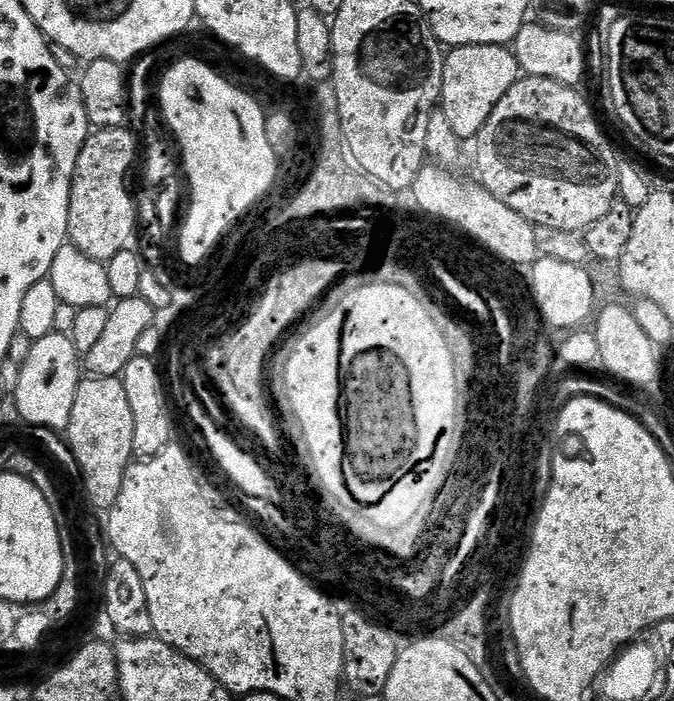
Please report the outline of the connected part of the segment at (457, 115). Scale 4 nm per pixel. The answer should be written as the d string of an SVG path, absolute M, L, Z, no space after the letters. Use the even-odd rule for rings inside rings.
M471 44L451 49L444 58L439 107L446 114L454 134L458 134L464 142L477 137L490 114L494 113L495 106L521 76L518 58L511 47L503 44Z

